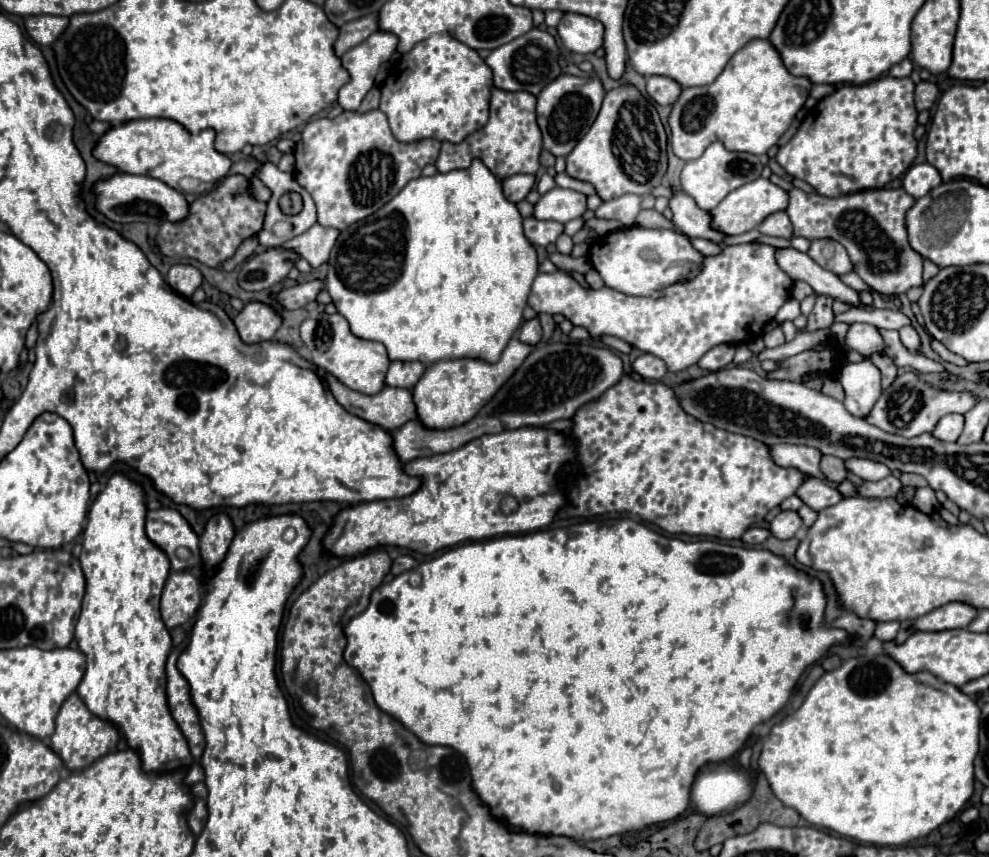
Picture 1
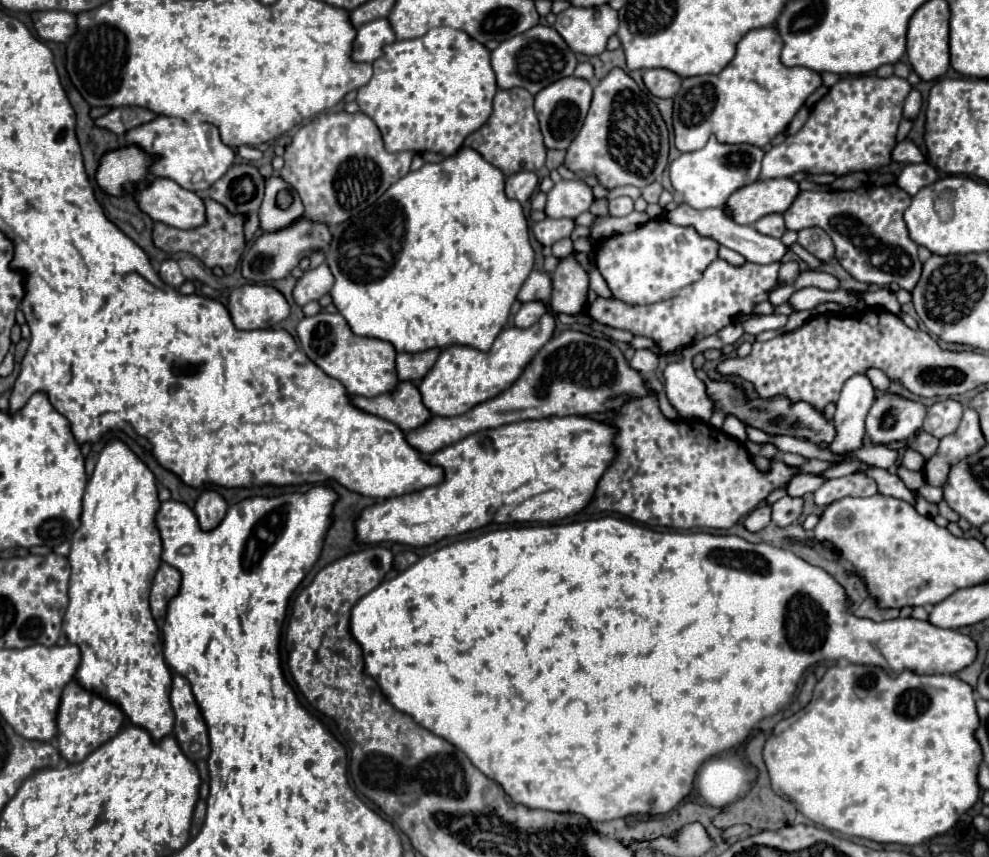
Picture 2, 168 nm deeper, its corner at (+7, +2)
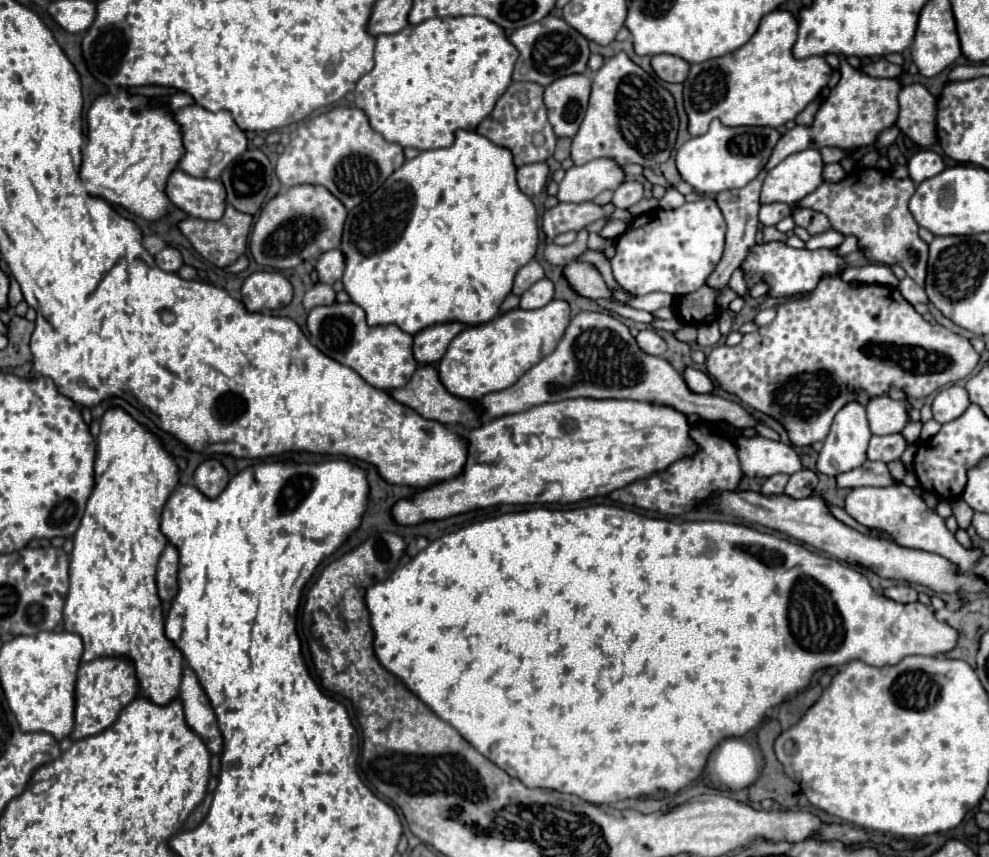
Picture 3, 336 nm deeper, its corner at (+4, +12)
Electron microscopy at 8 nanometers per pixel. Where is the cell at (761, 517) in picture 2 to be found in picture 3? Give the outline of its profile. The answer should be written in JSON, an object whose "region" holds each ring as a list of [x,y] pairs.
{"region":[[[774,474],[774,476],[766,478],[766,482],[762,484],[762,494],[766,494],[766,496],[770,496],[770,494],[782,494],[788,478],[790,478],[788,474]]]}

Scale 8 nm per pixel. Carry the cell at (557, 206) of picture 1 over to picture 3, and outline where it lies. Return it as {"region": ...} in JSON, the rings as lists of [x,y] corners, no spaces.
{"region":[[[598,158],[566,170],[564,180],[560,182],[558,200],[588,202],[588,200],[594,200],[604,190],[616,190],[624,180],[626,180],[626,174],[616,160]]]}

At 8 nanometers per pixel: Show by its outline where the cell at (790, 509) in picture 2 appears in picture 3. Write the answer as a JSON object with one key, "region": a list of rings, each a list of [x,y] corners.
{"region":[[[800,470],[790,476],[790,482],[786,484],[786,494],[792,498],[806,498],[814,492],[818,484],[818,476],[814,470]]]}

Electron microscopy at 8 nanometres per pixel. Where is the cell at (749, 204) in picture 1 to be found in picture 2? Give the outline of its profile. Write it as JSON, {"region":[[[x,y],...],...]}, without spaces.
{"region":[[[791,178],[755,180],[751,186],[735,190],[725,202],[723,212],[737,224],[755,224],[761,216],[785,212],[797,194],[799,186]]]}

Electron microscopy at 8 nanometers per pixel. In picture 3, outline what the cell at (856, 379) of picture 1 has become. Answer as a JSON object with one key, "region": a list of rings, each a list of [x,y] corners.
{"region":[[[850,402],[848,406],[844,406],[836,414],[836,418],[832,422],[832,428],[830,428],[830,434],[824,440],[824,448],[820,450],[816,470],[822,472],[822,474],[828,474],[828,476],[838,476],[842,472],[848,472],[848,470],[854,470],[854,468],[862,466],[866,462],[866,450],[868,450],[870,436],[872,436],[872,432],[868,428],[866,408],[862,404]]]}

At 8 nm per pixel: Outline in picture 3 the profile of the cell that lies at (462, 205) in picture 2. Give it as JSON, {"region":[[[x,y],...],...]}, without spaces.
{"region":[[[458,130],[454,132],[454,144],[450,148],[440,148],[440,150],[426,150],[420,152],[416,158],[406,160],[394,174],[388,176],[388,180],[370,196],[364,200],[360,206],[352,208],[344,226],[344,236],[342,236],[342,246],[340,250],[346,256],[346,270],[342,276],[344,290],[350,294],[352,302],[362,306],[366,312],[366,320],[370,326],[386,326],[386,324],[396,324],[400,330],[408,334],[416,334],[428,326],[458,320],[468,326],[478,326],[490,322],[496,314],[504,298],[512,290],[512,282],[516,272],[528,264],[538,246],[538,216],[532,200],[518,188],[516,184],[516,166],[512,160],[512,152],[508,148],[498,148],[498,144],[486,140],[486,136],[480,136],[478,132],[470,130]]]}

